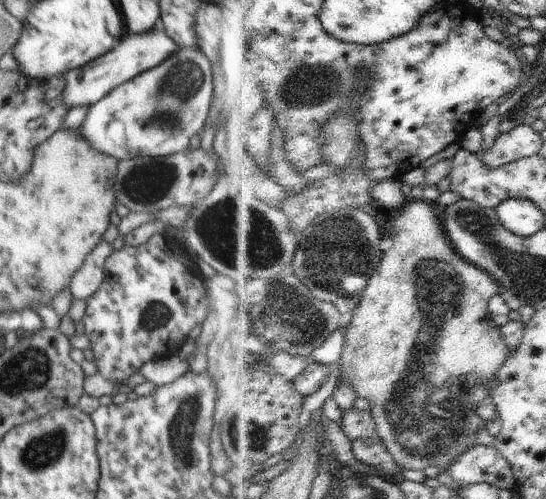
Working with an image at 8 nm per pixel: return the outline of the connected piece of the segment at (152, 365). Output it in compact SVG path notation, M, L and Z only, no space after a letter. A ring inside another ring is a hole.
M178 356L157 358L145 363L138 372L156 387L174 383L189 372L190 365Z

